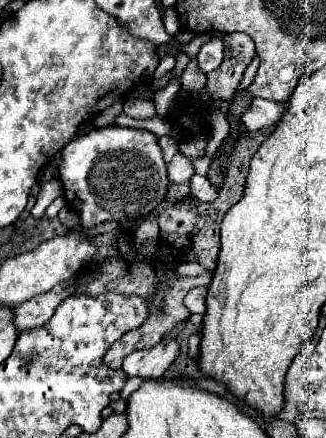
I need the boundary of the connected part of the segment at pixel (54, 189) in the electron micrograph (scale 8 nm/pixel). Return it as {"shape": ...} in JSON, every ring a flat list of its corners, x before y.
{"shape":[[50,179,50,181,46,181,46,183,40,183,40,193,38,193,38,197,36,197,36,205,32,207,32,217,34,219,42,219,44,217,44,213,46,213,46,207,56,199,56,197,60,197,62,195,62,185,60,185,60,181,58,179]]}

